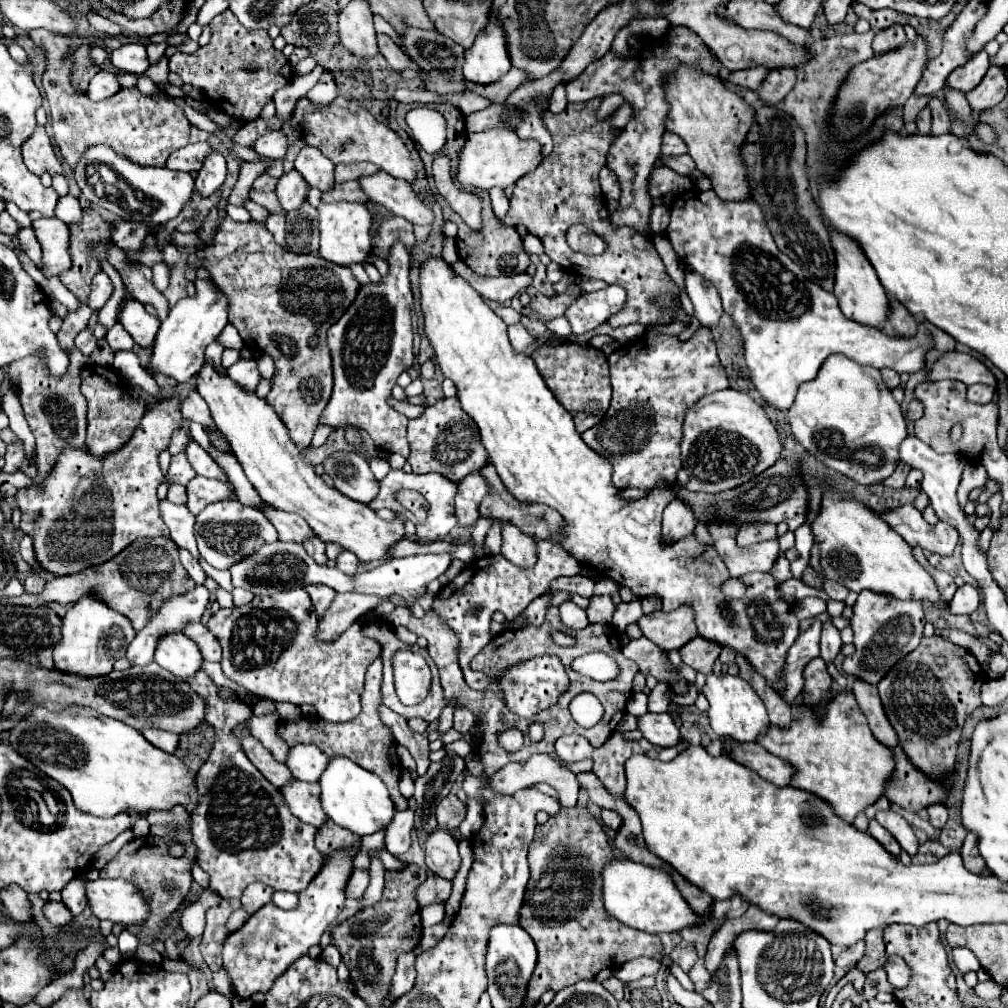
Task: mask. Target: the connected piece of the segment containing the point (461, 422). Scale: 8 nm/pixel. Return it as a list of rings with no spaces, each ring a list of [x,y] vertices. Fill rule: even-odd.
[[[442,399],[436,405],[430,405],[422,417],[410,419],[408,423],[408,441],[410,441],[410,465],[414,473],[440,473],[452,483],[460,483],[466,475],[480,471],[488,465],[490,457],[480,441],[476,423],[462,411],[458,399]]]

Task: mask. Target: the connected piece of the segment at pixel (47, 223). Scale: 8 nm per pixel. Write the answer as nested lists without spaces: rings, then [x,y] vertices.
[[[36,219],[32,221],[32,229],[42,245],[42,273],[46,277],[64,273],[70,265],[70,229],[60,219]]]

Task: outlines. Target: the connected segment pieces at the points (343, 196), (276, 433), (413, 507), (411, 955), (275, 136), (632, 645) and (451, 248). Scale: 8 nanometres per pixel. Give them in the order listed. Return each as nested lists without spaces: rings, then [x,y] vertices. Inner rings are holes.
[[[344,181],[334,185],[330,191],[322,193],[322,203],[332,203],[332,201],[364,201],[366,203],[368,199],[356,181]]]
[[[206,361],[198,371],[196,387],[208,403],[218,431],[226,437],[246,477],[266,503],[304,517],[322,541],[340,543],[344,549],[354,551],[364,563],[386,559],[388,545],[404,537],[404,523],[400,519],[384,521],[376,517],[368,505],[356,503],[328,487],[322,477],[314,473],[312,465],[300,457],[284,423],[266,399],[240,387],[228,373],[218,373],[212,361]]]
[[[400,489],[396,493],[396,499],[405,507],[410,510],[419,521],[423,521],[427,517],[427,502],[422,493],[418,491],[410,491],[410,489]]]
[[[408,951],[408,953],[399,955],[396,973],[394,973],[394,983],[392,983],[392,999],[398,999],[400,995],[404,995],[406,991],[412,989],[414,979],[416,979],[414,959],[416,959],[416,953],[414,951]]]
[[[270,131],[266,135],[262,135],[256,145],[254,145],[254,151],[260,155],[260,157],[270,157],[270,159],[284,159],[286,157],[286,145],[288,145],[288,139],[282,131]]]
[[[638,637],[638,639],[630,639],[624,649],[622,649],[624,657],[632,659],[634,663],[638,663],[640,671],[644,675],[654,675],[656,679],[662,679],[662,681],[670,681],[670,675],[668,675],[668,669],[662,661],[662,651],[658,645],[654,645],[650,639],[646,637]]]
[[[444,237],[444,251],[442,257],[446,263],[456,263],[458,261],[458,253],[456,253],[456,243],[450,237]]]

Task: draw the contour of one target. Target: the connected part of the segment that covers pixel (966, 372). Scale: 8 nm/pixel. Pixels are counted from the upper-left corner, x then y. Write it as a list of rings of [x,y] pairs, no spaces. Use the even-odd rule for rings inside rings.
[[[946,351],[942,357],[938,357],[930,373],[926,375],[926,381],[930,379],[932,381],[956,379],[966,385],[984,383],[984,385],[996,387],[996,379],[990,373],[990,369],[984,363],[980,363],[974,355],[960,353],[960,351]]]

